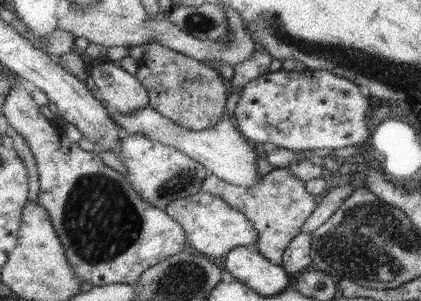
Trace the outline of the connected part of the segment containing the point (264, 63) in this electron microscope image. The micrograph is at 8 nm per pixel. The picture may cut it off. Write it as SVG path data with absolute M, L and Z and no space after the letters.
M244 22L241 24L244 33L246 33L254 43L254 48L248 59L245 59L241 64L235 64L233 66L233 75L231 77L232 85L228 88L230 92L235 92L249 80L267 73L269 71L268 66L272 60L270 54L262 48L262 45L255 37L254 32L248 28L248 25Z

